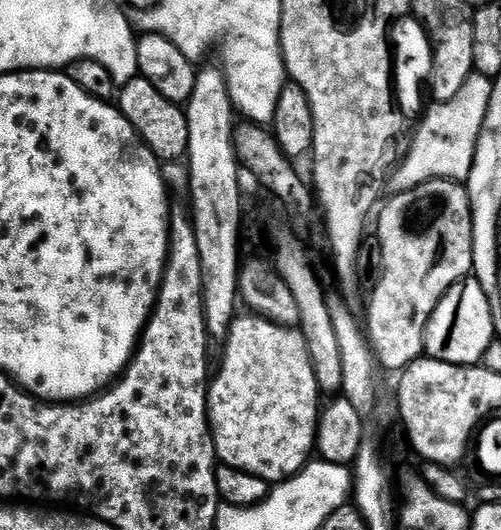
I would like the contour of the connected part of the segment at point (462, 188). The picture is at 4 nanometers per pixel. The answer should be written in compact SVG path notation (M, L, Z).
M428 180L418 188L406 188L396 194L398 196L390 195L384 201L380 209L381 217L379 212L375 220L375 236L383 246L385 273L372 289L373 297L369 300L369 328L367 324L369 347L372 348L378 365L394 374L422 359L425 331L433 311L456 284L473 272L473 207L469 201L468 187L456 180Z

